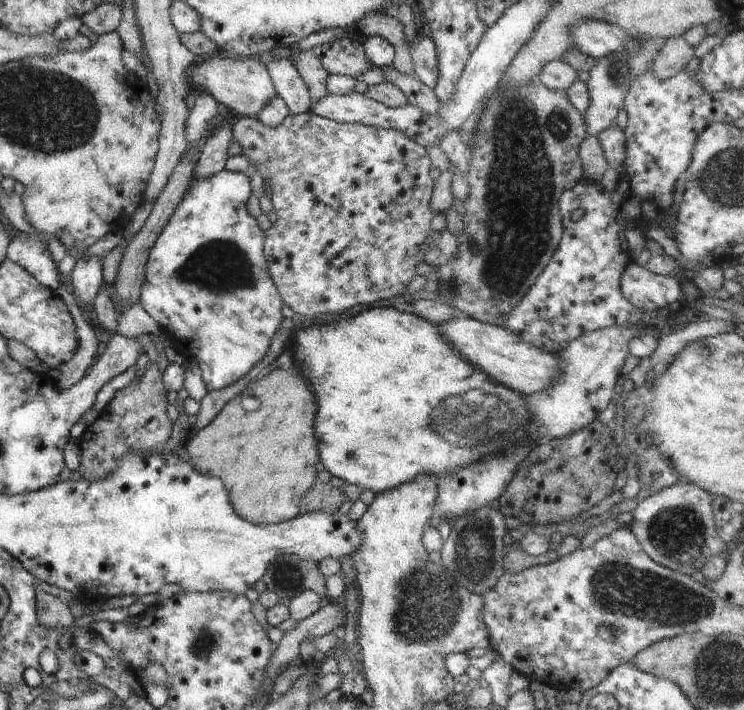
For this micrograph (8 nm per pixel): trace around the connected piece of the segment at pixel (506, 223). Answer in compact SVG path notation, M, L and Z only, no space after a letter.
M512 78L504 87L498 87L489 93L485 100L480 121L477 125L477 136L471 150L471 164L466 180L470 187L468 198L454 201L454 206L460 214L463 221L463 230L454 235L457 241L457 252L446 262L438 264L439 270L439 301L449 303L455 310L465 312L476 321L505 327L505 318L507 315L523 300L523 297L530 291L534 282L544 270L544 266L550 262L558 249L560 238L563 236L563 225L561 224L561 213L559 212L559 199L566 189L573 188L578 182L583 181L583 167L579 156L580 146L587 137L587 127L585 126L583 116L570 103L562 90L549 90L540 83L538 78L530 83L516 83Z

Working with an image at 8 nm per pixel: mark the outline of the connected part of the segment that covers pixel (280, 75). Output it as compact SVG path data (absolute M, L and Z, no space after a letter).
M274 59L267 65L267 72L276 95L281 97L291 115L311 111L309 89L293 64L293 59Z

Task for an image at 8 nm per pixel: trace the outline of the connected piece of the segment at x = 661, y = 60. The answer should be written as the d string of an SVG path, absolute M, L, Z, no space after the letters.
M684 37L669 38L654 58L651 71L658 80L668 80L682 72L694 57L694 49Z

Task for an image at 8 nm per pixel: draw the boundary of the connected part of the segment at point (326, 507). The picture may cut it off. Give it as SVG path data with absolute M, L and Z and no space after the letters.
M320 480L305 494L300 508L300 515L306 512L326 512L336 513L340 506L348 500L346 494L341 489L329 483L322 483Z

